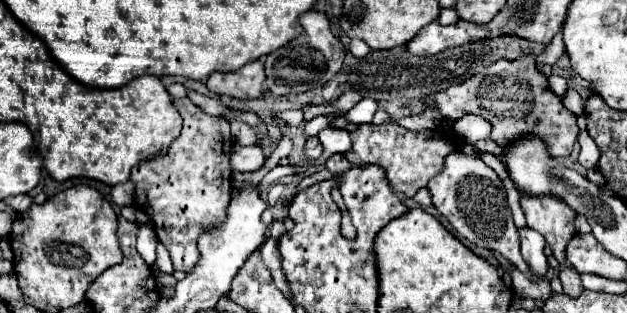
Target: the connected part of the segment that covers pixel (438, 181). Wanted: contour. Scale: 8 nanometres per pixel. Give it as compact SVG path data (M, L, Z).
M450 151L444 159L444 167L438 175L434 175L428 183L432 193L434 207L450 221L450 225L468 241L476 241L476 245L486 247L490 251L502 253L518 271L522 271L528 279L540 283L544 277L538 277L530 271L528 263L520 255L520 241L516 233L516 225L512 221L512 213L506 201L506 189L502 179L490 169L482 159L468 157L460 151Z

